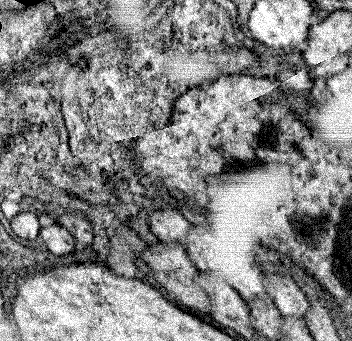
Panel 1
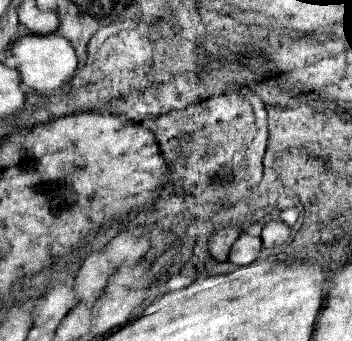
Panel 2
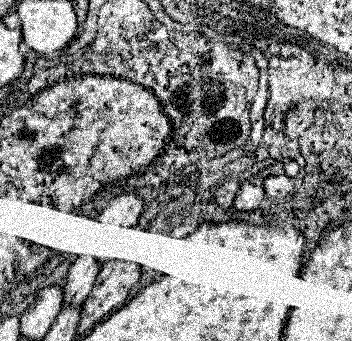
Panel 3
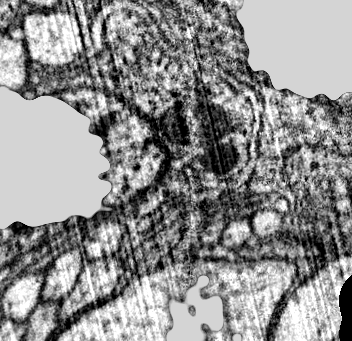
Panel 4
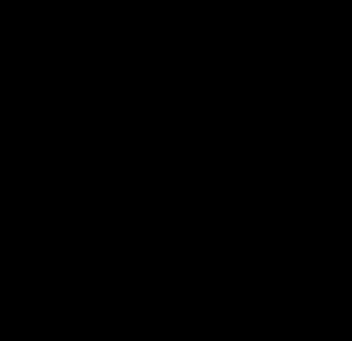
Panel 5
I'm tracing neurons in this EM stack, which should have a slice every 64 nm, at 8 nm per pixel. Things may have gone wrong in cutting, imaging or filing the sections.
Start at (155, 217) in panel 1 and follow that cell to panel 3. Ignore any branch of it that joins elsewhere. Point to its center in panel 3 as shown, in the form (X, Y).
(123, 212)

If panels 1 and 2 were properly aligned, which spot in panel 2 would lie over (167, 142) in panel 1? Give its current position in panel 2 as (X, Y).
(127, 159)

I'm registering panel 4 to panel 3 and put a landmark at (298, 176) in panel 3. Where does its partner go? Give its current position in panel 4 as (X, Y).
(287, 212)

